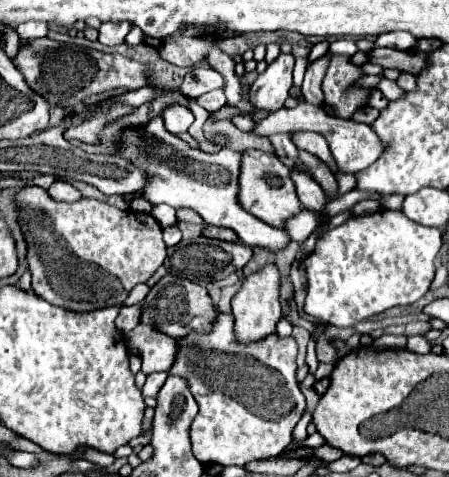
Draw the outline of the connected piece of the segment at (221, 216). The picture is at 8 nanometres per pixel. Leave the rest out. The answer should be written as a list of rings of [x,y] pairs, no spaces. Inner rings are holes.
[[[154,116],[148,126],[140,128],[124,128],[120,132],[120,144],[116,156],[130,158],[136,166],[146,170],[146,186],[142,188],[142,198],[150,204],[168,204],[174,208],[192,208],[198,212],[206,224],[232,228],[240,242],[246,246],[264,246],[270,250],[282,250],[290,238],[282,228],[274,228],[250,212],[242,210],[238,204],[238,170],[240,170],[240,152],[222,148],[216,154],[202,152],[200,148],[192,148],[182,138],[170,134],[162,118]]]

